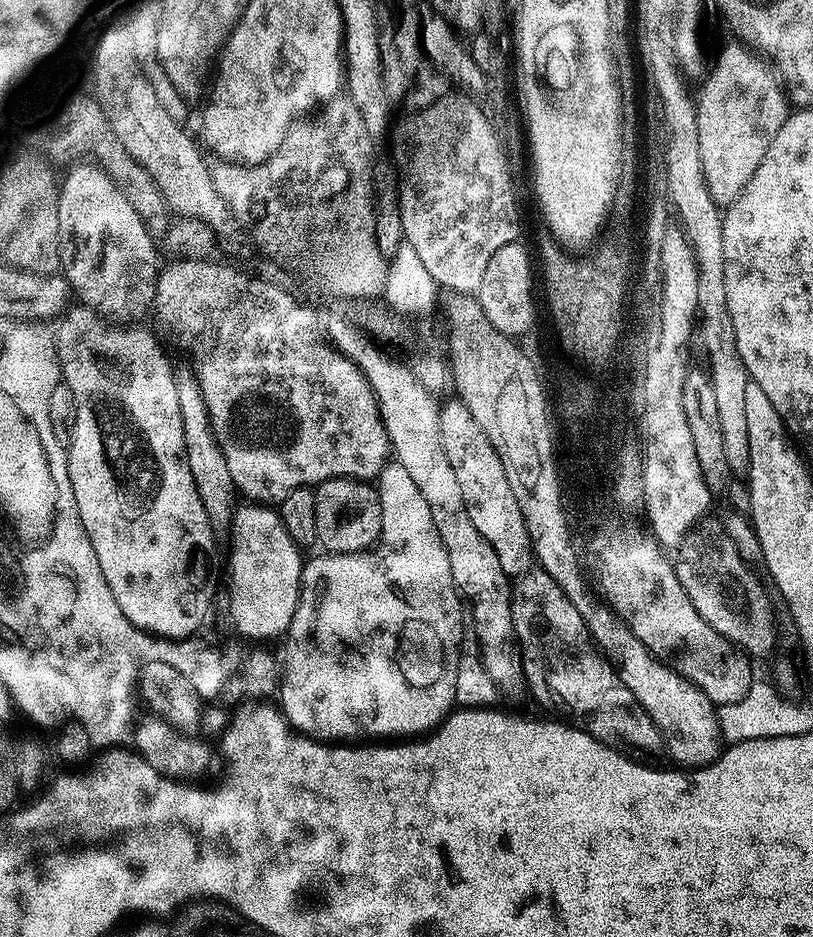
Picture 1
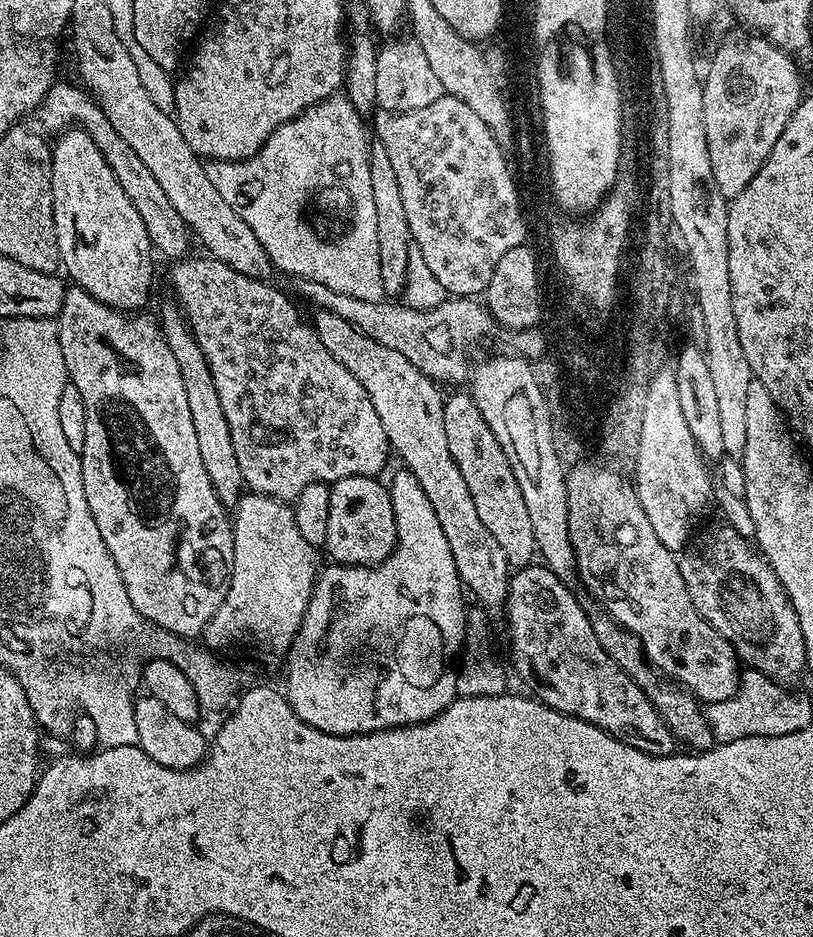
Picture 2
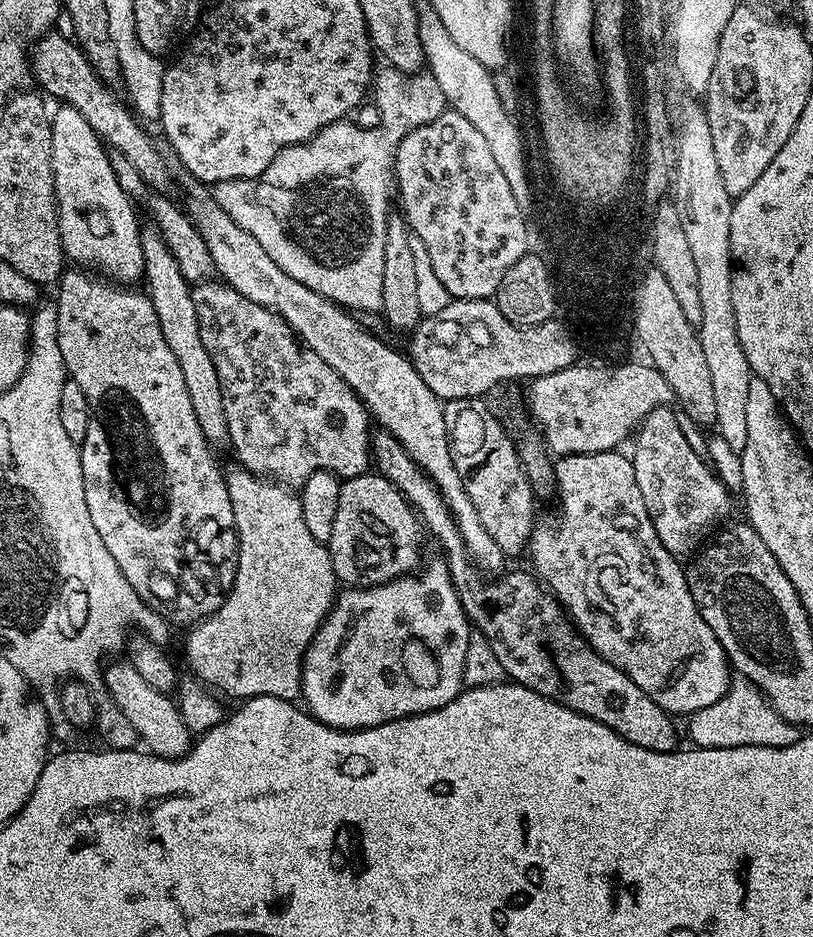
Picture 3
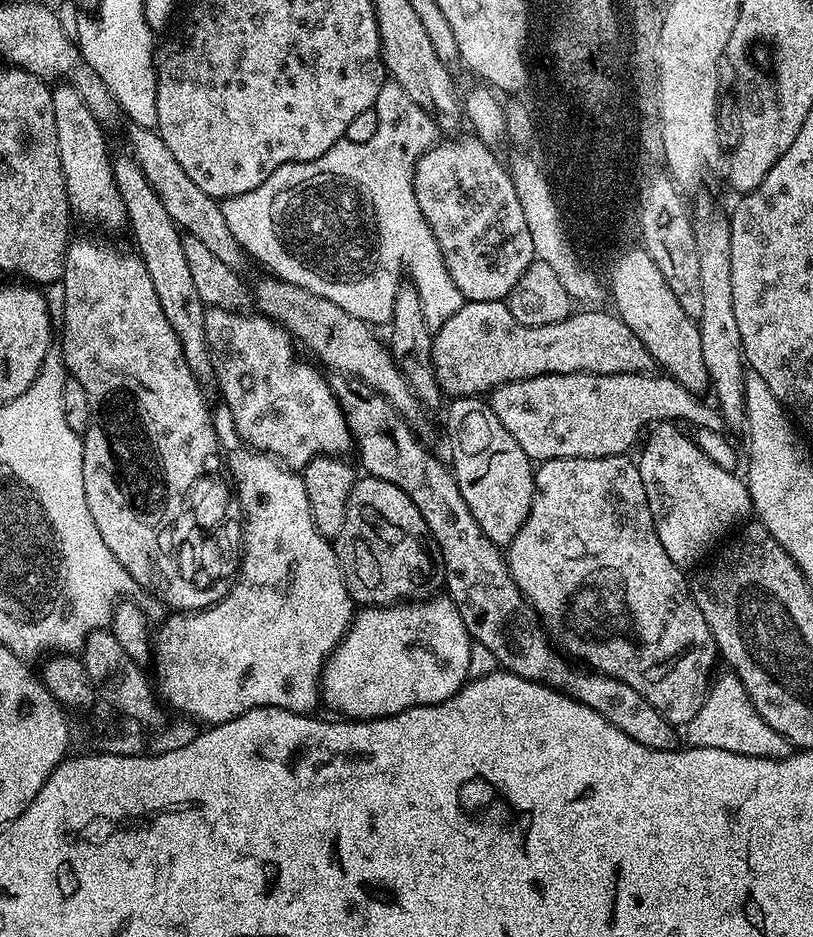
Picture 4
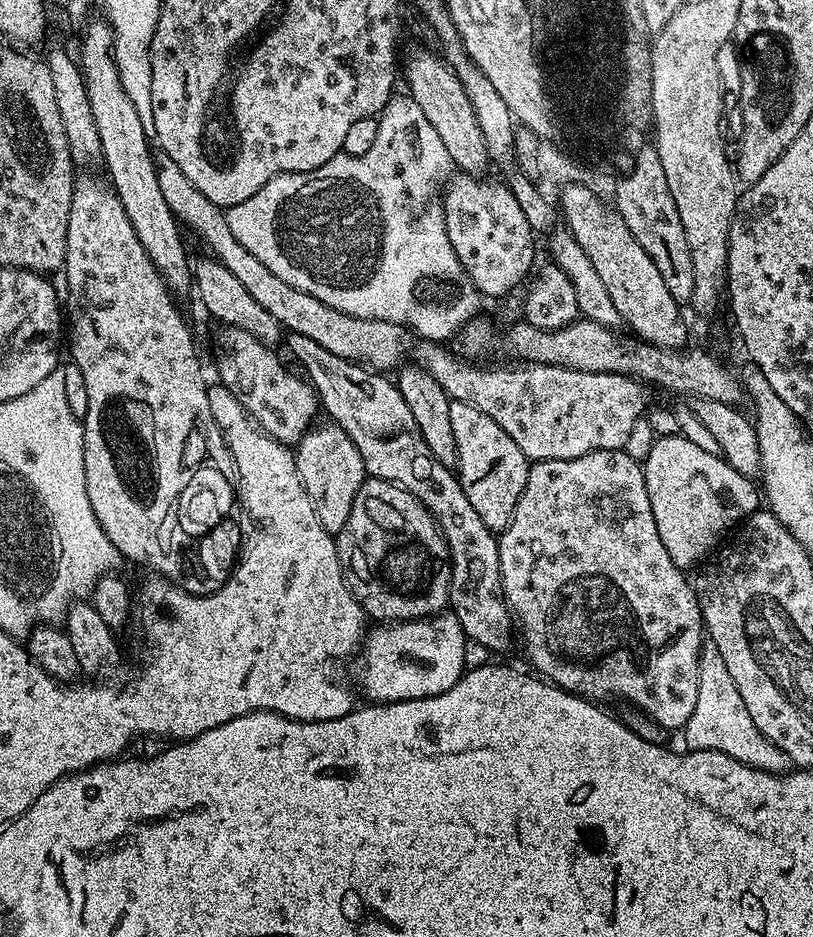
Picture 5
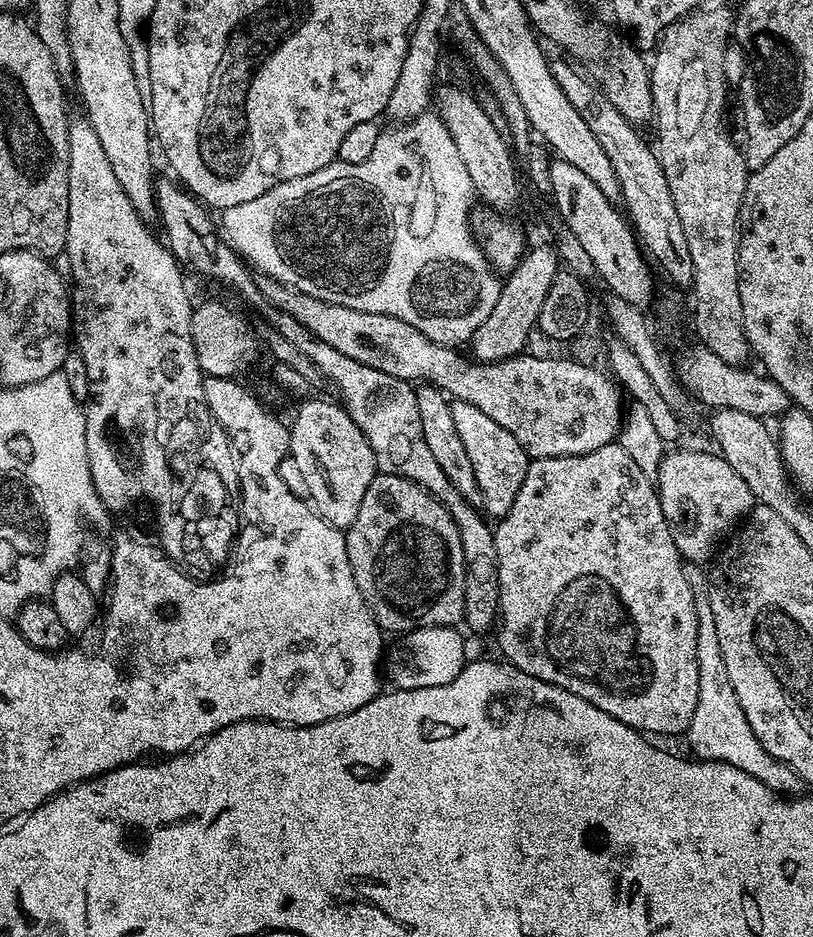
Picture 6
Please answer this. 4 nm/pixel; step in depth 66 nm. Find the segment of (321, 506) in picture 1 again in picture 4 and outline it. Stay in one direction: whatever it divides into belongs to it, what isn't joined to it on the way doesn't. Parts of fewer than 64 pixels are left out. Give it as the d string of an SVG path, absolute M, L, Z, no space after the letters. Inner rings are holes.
M364 474L357 479L346 502L346 522L342 522L342 530L334 538L334 547L346 590L357 605L387 606L411 602L425 599L437 591L438 576L432 571L438 568L438 549L426 526L426 518L418 514L418 506L414 506L398 486L382 478Z

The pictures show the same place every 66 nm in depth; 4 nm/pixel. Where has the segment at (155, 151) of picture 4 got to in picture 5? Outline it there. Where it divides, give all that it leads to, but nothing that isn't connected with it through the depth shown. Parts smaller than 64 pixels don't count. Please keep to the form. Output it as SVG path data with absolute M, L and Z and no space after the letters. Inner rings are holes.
M160 154L155 157L155 161L158 186L166 198L166 206L170 206L170 210L185 229L193 228L204 239L209 248L207 251L246 286L247 293L267 313L272 314L284 330L306 334L306 338L314 338L318 346L326 346L330 354L355 360L357 364L365 365L381 374L399 369L409 359L408 351L412 348L414 336L405 325L385 320L354 318L350 314L344 314L342 310L334 310L334 306L326 306L321 300L314 298L314 294L306 294L290 286L290 282L282 282L278 274L266 270L266 266L262 266L262 262L258 262L258 258L254 258L254 254L250 254L250 250L246 250L246 246L242 246L242 242L238 242L238 238L230 234L225 209L210 202L210 198L206 198L206 194L202 194L202 190L198 190L198 186L194 186L194 182L190 182L186 174L182 174L174 158Z

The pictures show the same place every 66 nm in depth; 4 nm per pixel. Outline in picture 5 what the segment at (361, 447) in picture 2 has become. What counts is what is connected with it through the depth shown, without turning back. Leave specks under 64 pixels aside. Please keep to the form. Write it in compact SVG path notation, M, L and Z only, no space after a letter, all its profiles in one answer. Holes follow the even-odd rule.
M221 327L221 332L216 336L216 368L220 371L219 383L224 384L242 402L242 406L248 411L248 415L256 421L256 424L263 432L274 437L278 442L289 446L300 443L304 433L309 431L312 415L318 412L318 397L316 389L312 387L307 379L295 376L292 372L284 369L280 356L275 347L268 347L263 344L254 334L247 333L236 327Z

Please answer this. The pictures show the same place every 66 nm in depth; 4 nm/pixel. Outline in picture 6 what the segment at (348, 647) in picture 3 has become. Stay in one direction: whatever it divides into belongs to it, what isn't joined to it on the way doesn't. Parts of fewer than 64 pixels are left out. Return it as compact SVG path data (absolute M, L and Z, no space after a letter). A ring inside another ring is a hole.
M426 626L413 632L405 632L399 637L396 645L389 647L386 652L386 659L382 664L382 672L393 689L418 690L426 686L446 686L446 682L454 682L458 674L465 666L465 660L462 654L464 636L459 627L453 626Z

